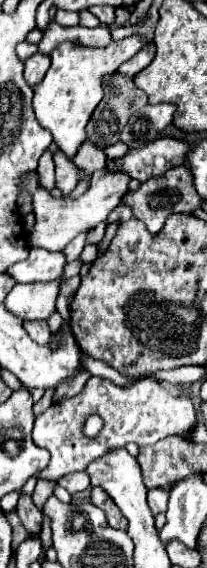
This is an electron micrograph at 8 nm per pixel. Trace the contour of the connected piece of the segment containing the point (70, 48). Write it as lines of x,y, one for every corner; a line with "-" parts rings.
133,35
118,42
110,42
104,48
88,48
76,42
64,42
52,50
52,66
46,72
44,80
34,88
34,112
36,120
52,132
54,142
68,158
72,158
86,140
84,126
88,124
88,118
92,116
94,108
104,98
104,76
114,74
122,62
130,60
146,44
148,42
144,38

